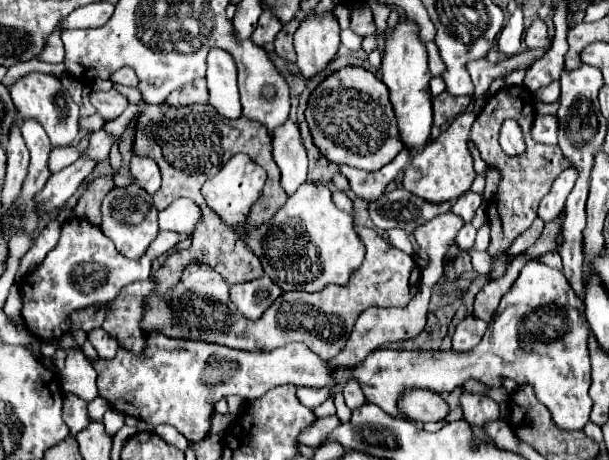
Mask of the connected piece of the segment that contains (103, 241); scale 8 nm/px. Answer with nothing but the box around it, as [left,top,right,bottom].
[20,217,184,341]

